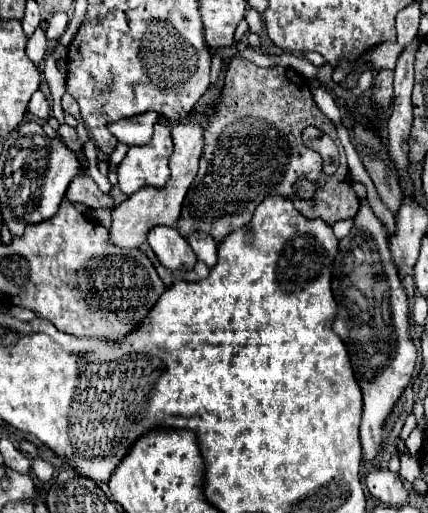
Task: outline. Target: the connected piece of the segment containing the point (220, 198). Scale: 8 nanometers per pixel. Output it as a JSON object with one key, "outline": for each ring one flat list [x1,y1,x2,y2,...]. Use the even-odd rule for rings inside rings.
{"outline":[[234,59,226,71,226,85,220,97,212,103,212,113,214,115,208,127,204,129,204,153,200,159,200,169,184,199,180,223,176,223,176,229,182,237,188,237,192,231,204,231,204,233,210,233,218,243,222,243,228,233,240,227,246,227,250,223,254,209,268,195,290,197,296,203,296,209,300,209,300,213,306,219,324,219,328,225,334,225,338,219,352,219,358,213,360,199,352,189,352,179,348,173,344,149,340,147,340,141,336,135,336,125,318,109,318,105,312,99,306,77,302,77,298,71,290,67,278,67,278,65,258,67,252,61],[310,125,330,135,334,143,340,147,342,161,338,171,330,177,324,175,322,171,322,157,302,143,302,131],[300,179,308,179,316,183,314,199,300,199,300,195,294,189,294,185]]}

